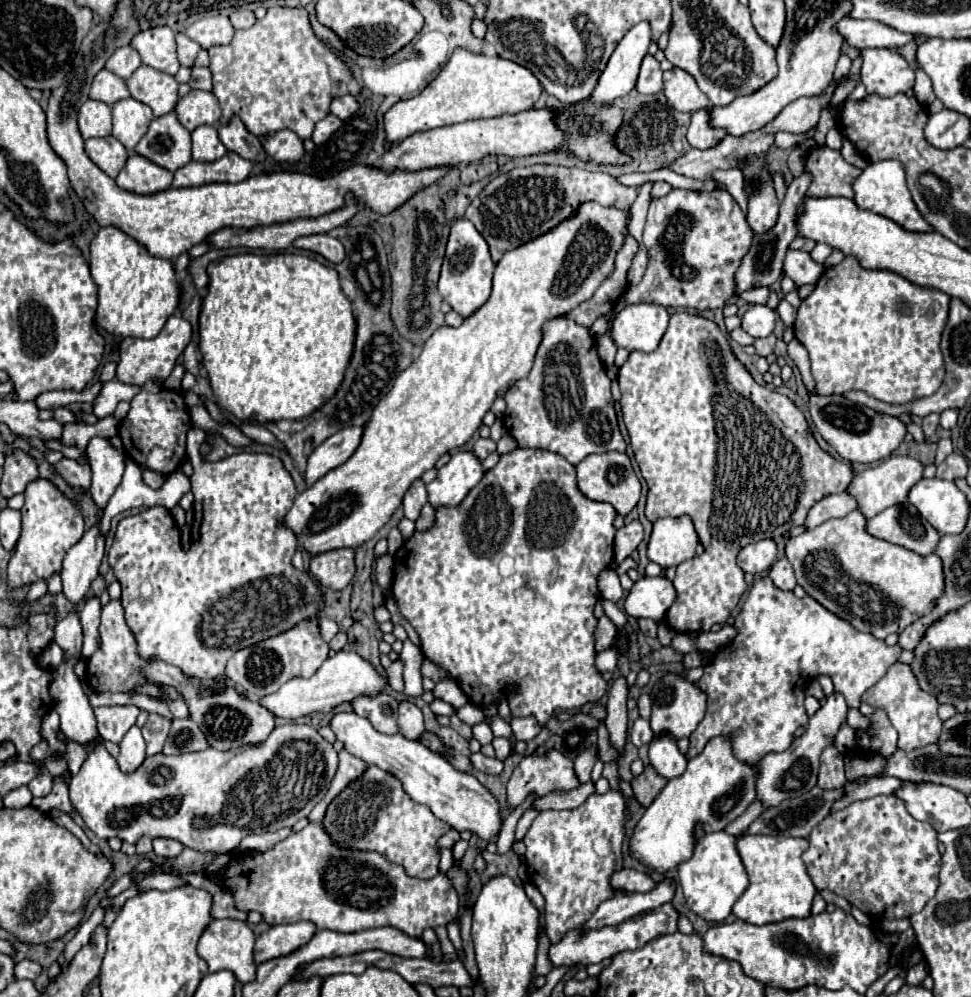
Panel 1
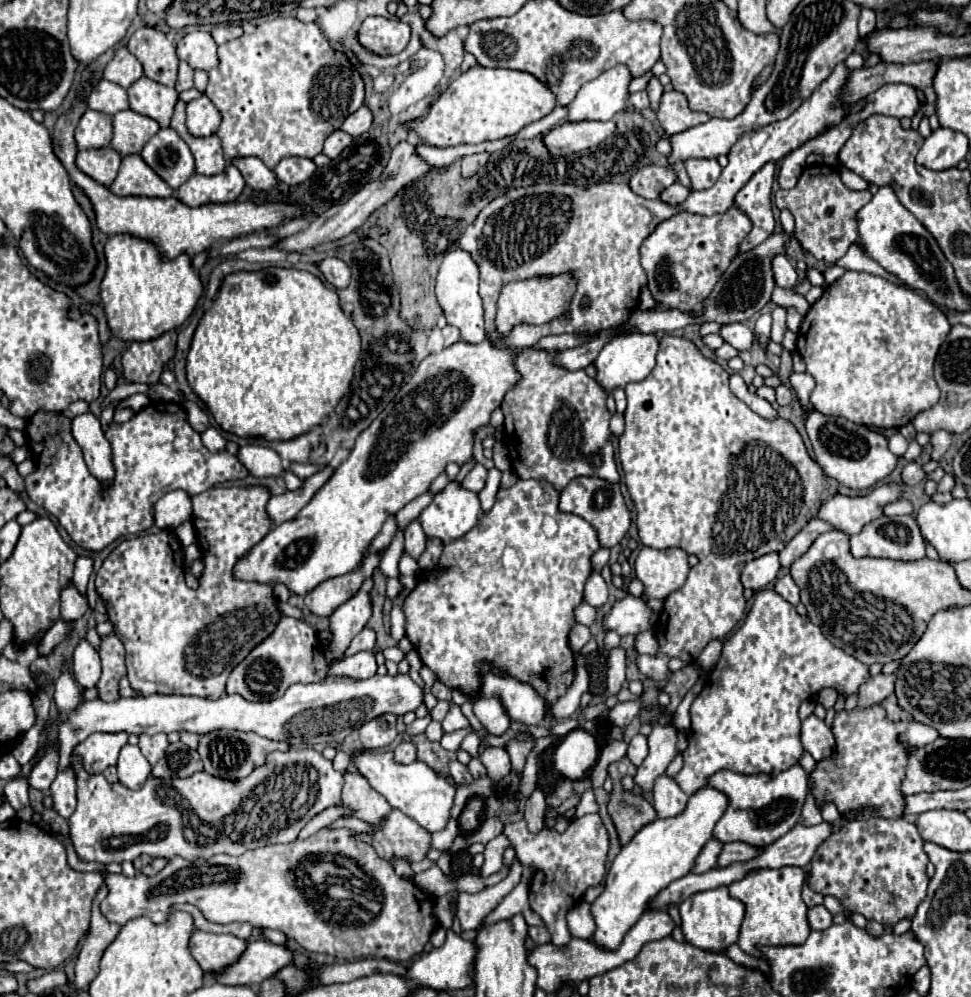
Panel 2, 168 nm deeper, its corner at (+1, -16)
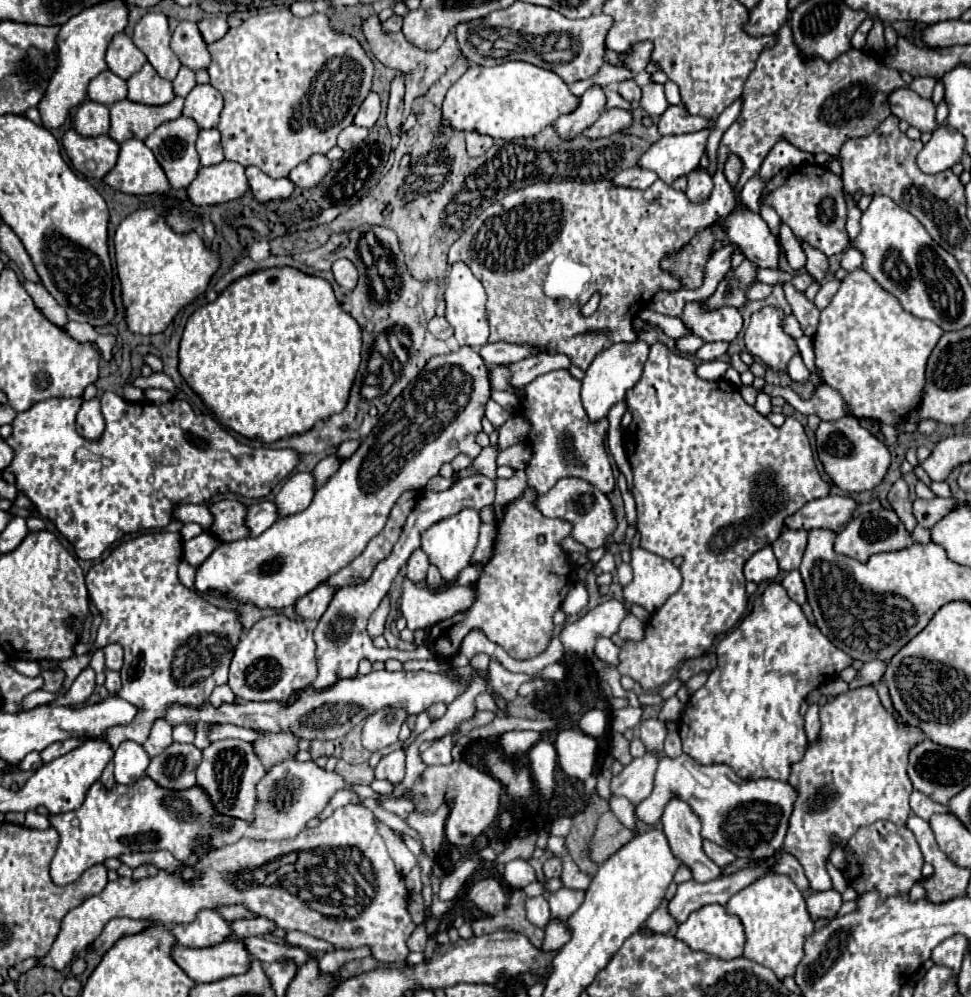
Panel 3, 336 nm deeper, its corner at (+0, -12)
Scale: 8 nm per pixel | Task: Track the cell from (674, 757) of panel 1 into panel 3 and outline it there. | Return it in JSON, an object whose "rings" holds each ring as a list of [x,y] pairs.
{"rings":[[[671,800],[671,804],[667,804],[661,824],[671,852],[675,854],[675,858],[681,860],[683,866],[691,870],[693,880],[703,884],[721,876],[721,868],[703,852],[699,818],[687,804],[683,804],[683,800]]]}

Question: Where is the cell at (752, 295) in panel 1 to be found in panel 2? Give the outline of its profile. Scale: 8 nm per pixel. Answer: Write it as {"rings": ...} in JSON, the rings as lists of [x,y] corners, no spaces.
{"rings":[[[764,312],[758,320],[756,320],[756,328],[754,332],[760,336],[760,346],[764,348],[766,342],[770,340],[770,324],[772,324],[772,316],[768,312]]]}

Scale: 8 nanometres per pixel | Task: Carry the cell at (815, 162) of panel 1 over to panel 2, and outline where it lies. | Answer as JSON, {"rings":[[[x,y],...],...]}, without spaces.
{"rings":[[[828,164],[806,166],[798,182],[790,190],[778,190],[774,194],[774,204],[784,210],[788,208],[796,220],[796,240],[806,252],[814,258],[832,264],[842,258],[848,248],[858,240],[856,212],[870,200],[868,190],[850,190],[842,180],[836,168]]]}

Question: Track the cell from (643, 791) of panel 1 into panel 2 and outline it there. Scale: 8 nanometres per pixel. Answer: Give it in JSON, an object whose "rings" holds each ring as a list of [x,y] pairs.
{"rings":[[[626,758],[626,762],[620,760],[620,762],[612,762],[608,766],[608,774],[612,776],[612,782],[614,782],[614,792],[610,794],[608,812],[616,824],[616,830],[618,830],[622,844],[628,844],[632,840],[632,836],[642,826],[646,826],[648,822],[652,822],[656,818],[654,806],[644,796],[638,796],[634,792],[622,788],[620,780],[628,774],[634,774],[634,770],[636,768],[634,768],[634,764],[630,764],[628,758]]]}

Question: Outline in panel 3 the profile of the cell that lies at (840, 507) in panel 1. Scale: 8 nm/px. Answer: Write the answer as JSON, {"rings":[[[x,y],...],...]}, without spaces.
{"rings":[[[783,530],[779,540],[775,540],[771,544],[771,548],[777,556],[779,568],[785,570],[785,572],[799,568],[805,546],[807,546],[807,532],[805,530],[791,530],[791,532]]]}

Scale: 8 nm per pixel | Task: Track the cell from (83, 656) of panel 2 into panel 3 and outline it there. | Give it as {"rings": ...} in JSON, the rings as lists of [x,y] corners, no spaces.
{"rings":[[[85,668],[77,680],[73,682],[73,686],[67,690],[65,696],[61,696],[52,702],[52,706],[79,706],[83,702],[89,700],[89,696],[93,694],[95,688],[95,672],[93,668]]]}

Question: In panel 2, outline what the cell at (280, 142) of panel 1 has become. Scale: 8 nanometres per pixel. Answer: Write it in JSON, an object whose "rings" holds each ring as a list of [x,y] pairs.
{"rings":[[[292,156],[292,158],[284,158],[276,168],[274,168],[274,174],[278,180],[290,184],[290,186],[296,186],[296,184],[302,184],[304,180],[308,180],[312,174],[314,174],[316,166],[310,158],[298,158],[298,156]]]}

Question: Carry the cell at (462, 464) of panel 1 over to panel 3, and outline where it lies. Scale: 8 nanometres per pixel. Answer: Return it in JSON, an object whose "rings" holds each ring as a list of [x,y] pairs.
{"rings":[[[467,510],[467,512],[459,512],[459,516],[451,516],[451,520],[441,520],[439,524],[433,524],[431,528],[427,528],[427,532],[423,532],[421,550],[427,554],[429,564],[437,566],[443,584],[447,588],[455,588],[459,572],[471,566],[471,556],[475,552],[479,538],[479,526],[481,526],[479,514]]]}

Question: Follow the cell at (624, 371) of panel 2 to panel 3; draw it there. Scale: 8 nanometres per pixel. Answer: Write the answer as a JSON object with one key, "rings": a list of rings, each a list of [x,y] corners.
{"rings":[[[637,340],[635,344],[613,344],[611,348],[595,356],[595,360],[591,362],[591,366],[587,368],[581,380],[581,400],[591,422],[599,422],[601,418],[607,418],[611,406],[621,402],[625,398],[625,392],[639,382],[647,354],[649,354],[649,346]]]}

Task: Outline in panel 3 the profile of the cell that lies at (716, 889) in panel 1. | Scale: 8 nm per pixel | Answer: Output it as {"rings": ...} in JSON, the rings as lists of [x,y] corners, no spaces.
{"rings":[[[707,904],[699,910],[695,910],[683,924],[679,924],[675,938],[685,942],[691,950],[697,952],[707,952],[719,960],[733,960],[743,956],[743,946],[745,946],[745,932],[743,924],[737,916],[731,916],[725,912],[725,906],[721,904]]]}

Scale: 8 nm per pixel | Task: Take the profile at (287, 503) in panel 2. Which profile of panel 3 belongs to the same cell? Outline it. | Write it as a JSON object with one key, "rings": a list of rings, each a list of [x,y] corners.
{"rings":[[[261,500],[261,502],[247,508],[245,526],[249,528],[249,536],[255,538],[255,536],[263,534],[275,520],[277,520],[275,504],[271,500]]]}

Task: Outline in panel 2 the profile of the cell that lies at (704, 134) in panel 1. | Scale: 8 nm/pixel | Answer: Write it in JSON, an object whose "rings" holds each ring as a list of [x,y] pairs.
{"rings":[[[690,158],[686,160],[686,172],[692,180],[692,190],[706,190],[718,180],[722,168],[716,158]]]}

